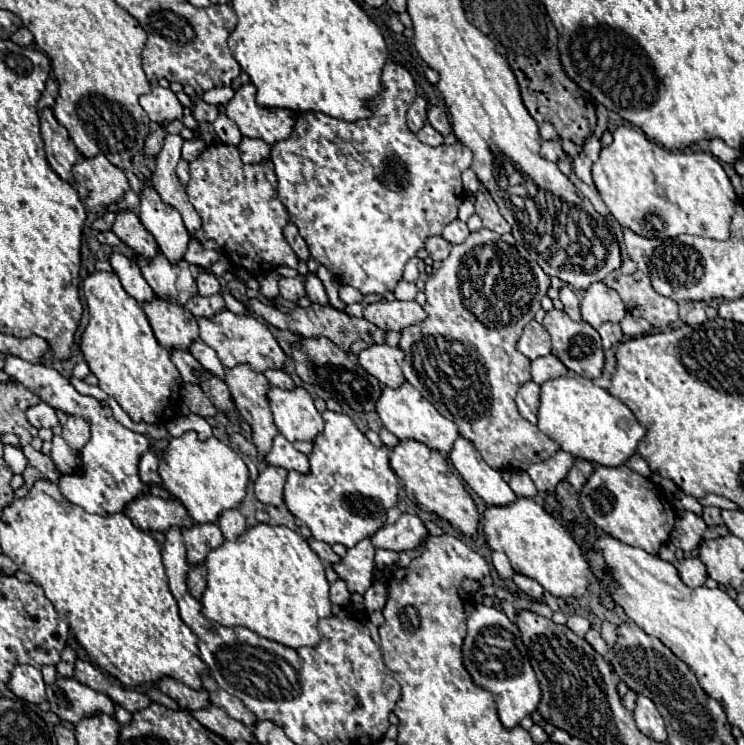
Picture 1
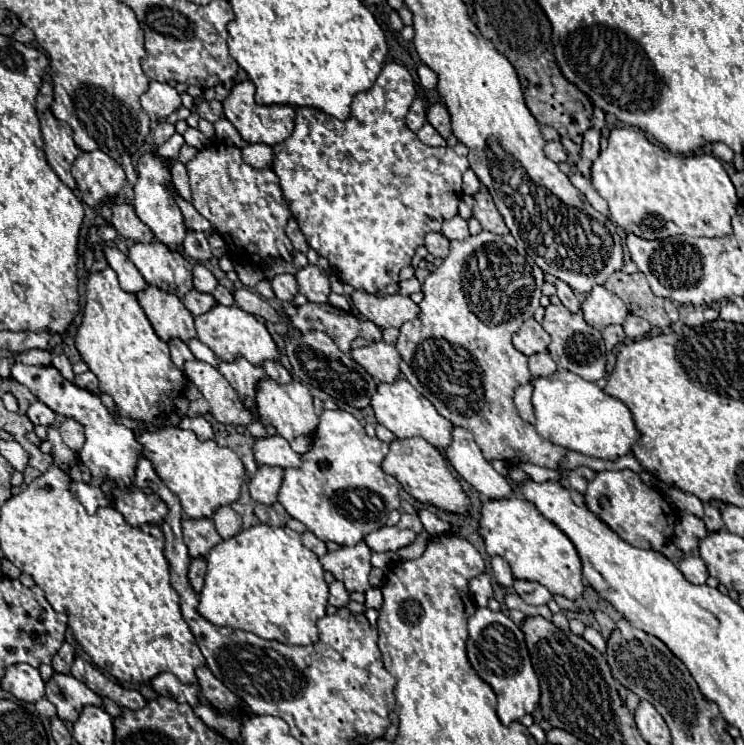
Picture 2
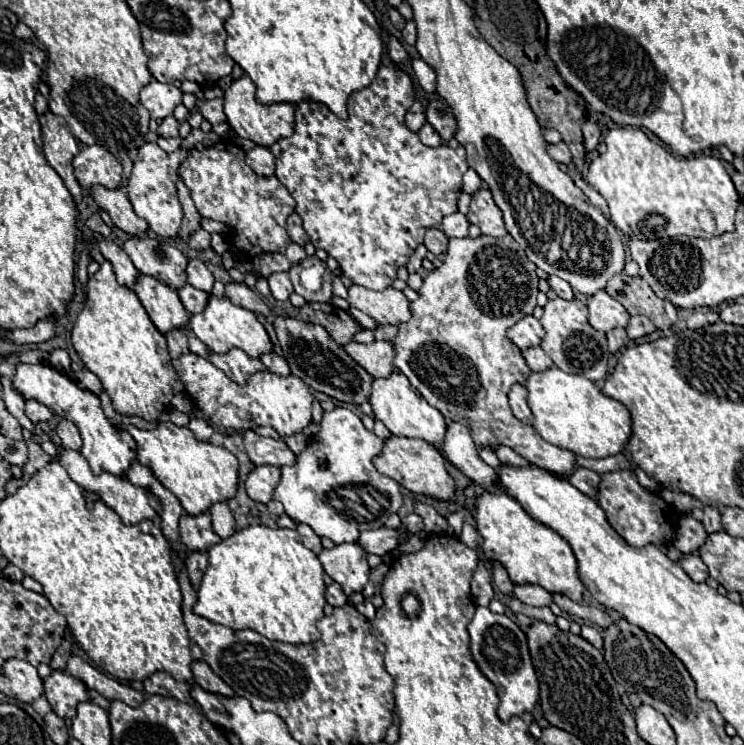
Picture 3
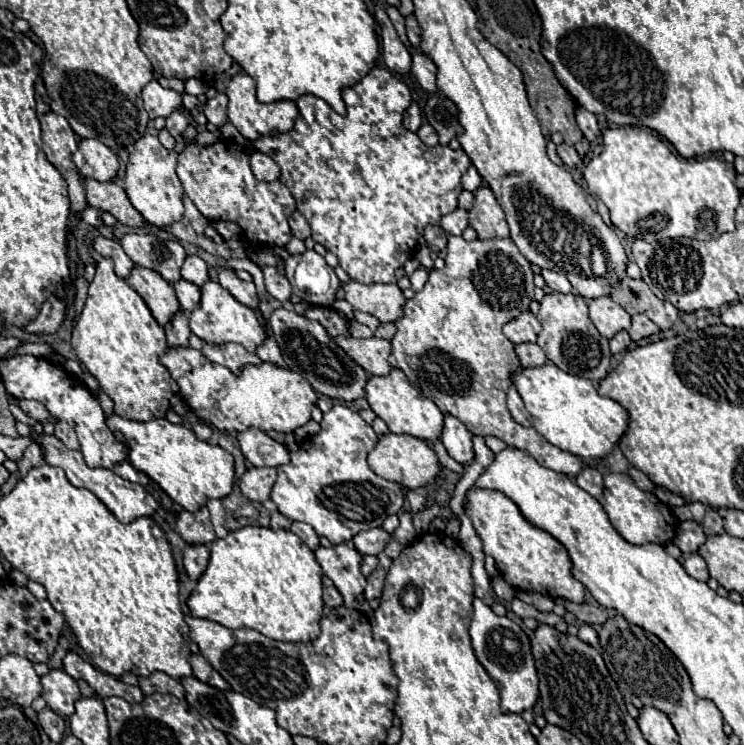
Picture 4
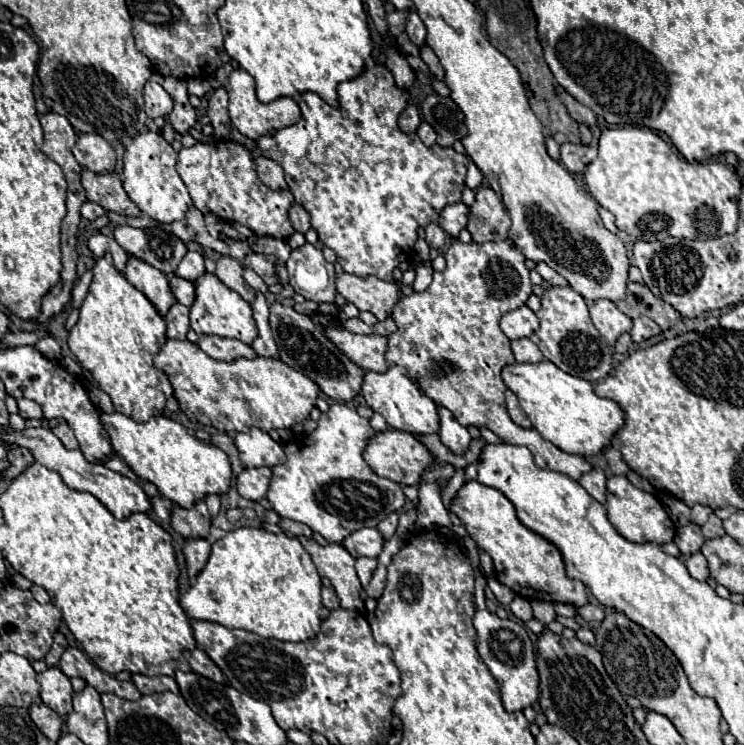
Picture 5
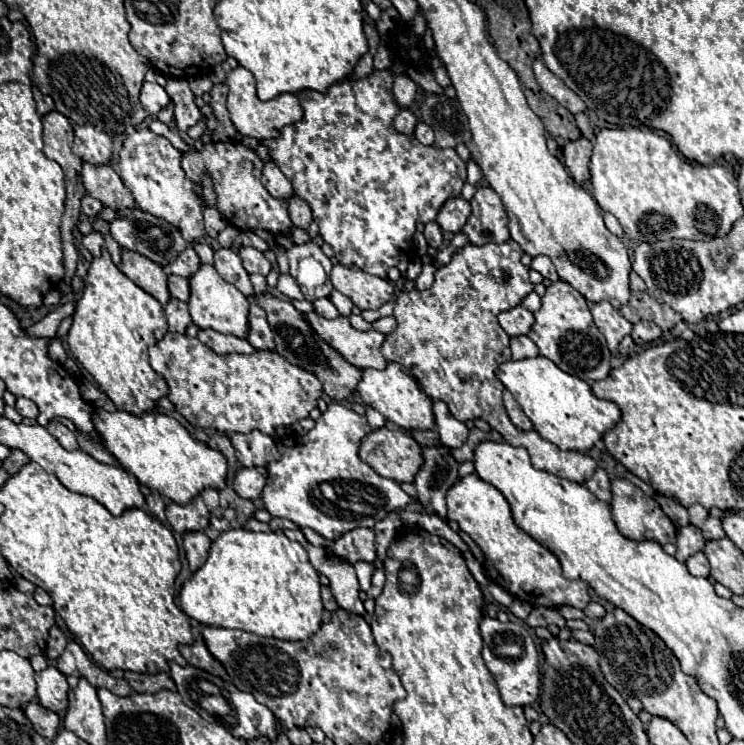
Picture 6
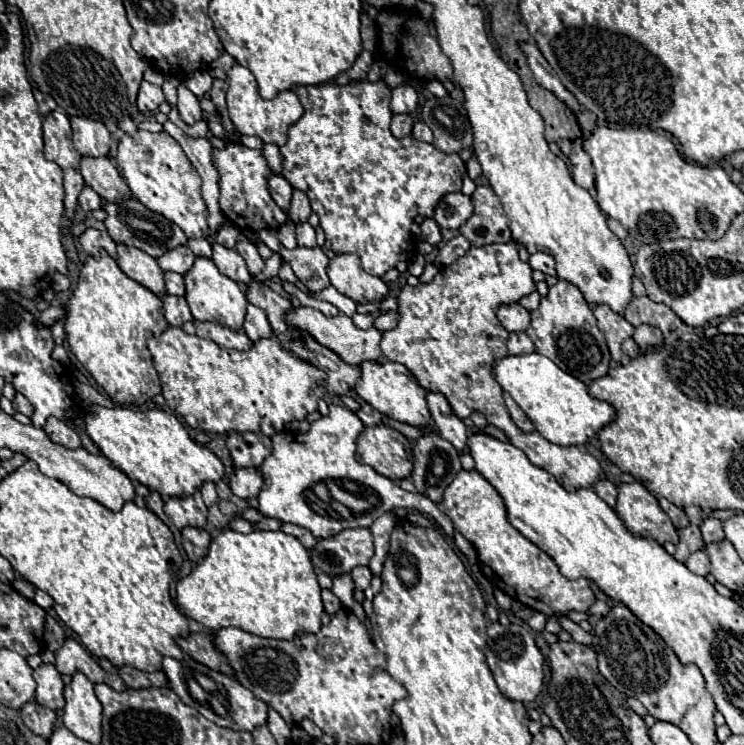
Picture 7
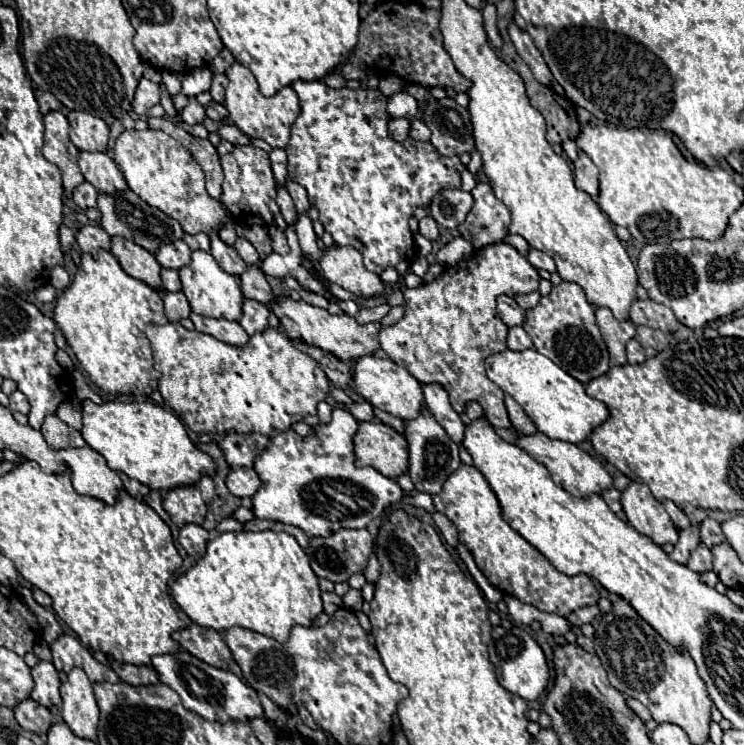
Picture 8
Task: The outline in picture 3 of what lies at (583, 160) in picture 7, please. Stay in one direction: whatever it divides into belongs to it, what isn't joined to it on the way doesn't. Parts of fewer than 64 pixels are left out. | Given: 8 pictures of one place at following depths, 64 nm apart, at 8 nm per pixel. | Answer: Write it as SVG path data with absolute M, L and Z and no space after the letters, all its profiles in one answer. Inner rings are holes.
M558 142L554 146L548 146L548 154L556 160L556 162L562 162L562 164L572 164L572 154L568 150L568 146L564 142Z

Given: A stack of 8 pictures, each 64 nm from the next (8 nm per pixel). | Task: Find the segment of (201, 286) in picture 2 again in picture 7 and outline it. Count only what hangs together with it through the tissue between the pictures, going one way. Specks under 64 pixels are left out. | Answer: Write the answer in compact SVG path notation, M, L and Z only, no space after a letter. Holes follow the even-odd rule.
M176 246L174 250L168 250L164 252L160 258L158 258L158 266L164 270L164 272L178 272L178 274L184 274L186 270L190 270L190 266L194 264L194 252L188 248L188 246Z

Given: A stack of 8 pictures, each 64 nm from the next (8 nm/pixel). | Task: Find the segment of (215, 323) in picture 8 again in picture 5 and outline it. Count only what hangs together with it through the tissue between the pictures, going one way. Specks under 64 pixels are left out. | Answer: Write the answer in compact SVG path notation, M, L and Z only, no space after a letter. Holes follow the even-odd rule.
M204 334L198 340L198 346L212 358L222 360L222 362L232 362L234 358L254 358L256 352L252 350L252 346L236 340L236 338L222 338L222 336L214 336L214 334Z

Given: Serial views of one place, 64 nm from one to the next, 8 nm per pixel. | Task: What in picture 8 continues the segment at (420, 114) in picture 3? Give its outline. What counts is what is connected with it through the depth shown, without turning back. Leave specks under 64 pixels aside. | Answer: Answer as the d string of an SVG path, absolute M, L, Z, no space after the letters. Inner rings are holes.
M398 118L398 120L388 122L390 138L396 142L404 142L408 138L408 128L410 128L410 122L406 118Z

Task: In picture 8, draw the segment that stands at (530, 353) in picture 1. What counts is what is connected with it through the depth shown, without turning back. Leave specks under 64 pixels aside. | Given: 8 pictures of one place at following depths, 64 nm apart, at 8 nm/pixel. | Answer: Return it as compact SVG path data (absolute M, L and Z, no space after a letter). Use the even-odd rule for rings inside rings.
M498 296L496 298L496 310L498 310L498 316L502 318L502 322L506 326L522 326L524 322L524 310L514 302L514 298L510 296Z

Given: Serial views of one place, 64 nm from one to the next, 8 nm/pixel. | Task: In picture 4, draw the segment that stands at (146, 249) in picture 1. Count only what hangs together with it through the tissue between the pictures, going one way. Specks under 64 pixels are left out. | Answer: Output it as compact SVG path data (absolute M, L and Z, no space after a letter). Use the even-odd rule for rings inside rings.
M84 178L84 188L86 188L86 198L90 206L110 212L120 224L134 226L134 228L144 226L142 214L130 204L120 180L98 182L92 178Z

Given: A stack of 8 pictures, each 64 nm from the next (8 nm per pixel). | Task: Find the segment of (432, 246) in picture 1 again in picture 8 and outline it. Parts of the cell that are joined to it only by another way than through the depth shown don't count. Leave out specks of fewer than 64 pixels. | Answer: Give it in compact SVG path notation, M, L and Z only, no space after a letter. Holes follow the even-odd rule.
M426 216L420 220L420 234L426 236L428 240L436 240L438 238L438 224L432 216Z

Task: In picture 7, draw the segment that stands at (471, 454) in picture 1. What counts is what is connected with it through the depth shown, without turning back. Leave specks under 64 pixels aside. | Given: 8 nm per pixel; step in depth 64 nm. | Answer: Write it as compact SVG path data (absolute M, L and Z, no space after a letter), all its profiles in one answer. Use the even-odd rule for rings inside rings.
M426 392L426 400L428 400L428 410L432 414L434 426L438 428L438 432L442 434L442 438L446 438L448 442L452 442L460 452L466 450L466 440L468 440L466 426L452 412L446 396L440 394L440 392Z

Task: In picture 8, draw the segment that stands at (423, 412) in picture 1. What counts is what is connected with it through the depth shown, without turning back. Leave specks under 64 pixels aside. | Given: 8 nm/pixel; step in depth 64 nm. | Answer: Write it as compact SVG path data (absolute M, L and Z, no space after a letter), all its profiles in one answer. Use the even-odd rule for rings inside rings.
M368 354L368 356L362 356L362 358L356 360L356 364L352 368L352 374L354 374L356 392L366 402L370 402L372 406L376 406L380 410L386 410L392 416L398 416L402 420L418 416L418 410L424 404L422 388L420 388L420 382L414 376L410 376L406 368L398 366L390 358L382 358L378 354Z

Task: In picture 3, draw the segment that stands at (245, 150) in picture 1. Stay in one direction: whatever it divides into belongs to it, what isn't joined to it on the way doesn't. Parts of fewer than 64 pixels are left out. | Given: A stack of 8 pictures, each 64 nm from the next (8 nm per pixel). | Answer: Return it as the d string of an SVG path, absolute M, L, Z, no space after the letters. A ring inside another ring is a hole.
M256 146L250 152L246 152L246 164L258 176L274 176L274 156L264 146Z

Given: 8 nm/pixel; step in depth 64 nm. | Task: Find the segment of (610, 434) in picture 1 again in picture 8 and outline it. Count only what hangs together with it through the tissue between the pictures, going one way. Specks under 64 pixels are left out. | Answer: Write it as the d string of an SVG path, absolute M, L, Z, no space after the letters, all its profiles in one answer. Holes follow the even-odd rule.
M506 348L502 352L490 354L484 364L486 376L524 408L524 412L536 424L538 432L546 434L552 440L578 444L586 440L590 432L608 418L608 408L600 400L590 398L578 380L574 380L534 348L522 352Z

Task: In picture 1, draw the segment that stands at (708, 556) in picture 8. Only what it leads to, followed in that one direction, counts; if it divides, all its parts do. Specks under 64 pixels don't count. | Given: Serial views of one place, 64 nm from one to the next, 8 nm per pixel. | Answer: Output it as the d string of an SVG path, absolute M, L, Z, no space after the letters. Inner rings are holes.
M688 558L688 560L682 560L678 562L678 572L682 576L682 580L696 588L696 586L702 586L708 578L708 572L706 572L706 566L698 560L698 558Z

